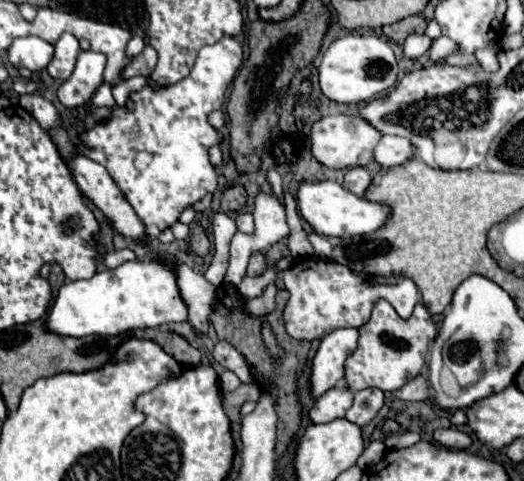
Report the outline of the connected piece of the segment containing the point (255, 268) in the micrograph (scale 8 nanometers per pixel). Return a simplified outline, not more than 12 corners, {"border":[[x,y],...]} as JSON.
{"border":[[266,252],[252,254],[246,276],[260,276],[268,268]]}

